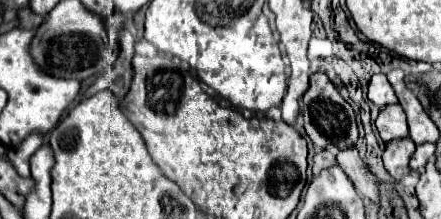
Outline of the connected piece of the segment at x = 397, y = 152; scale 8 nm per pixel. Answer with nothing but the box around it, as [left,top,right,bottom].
[384,137,414,181]

